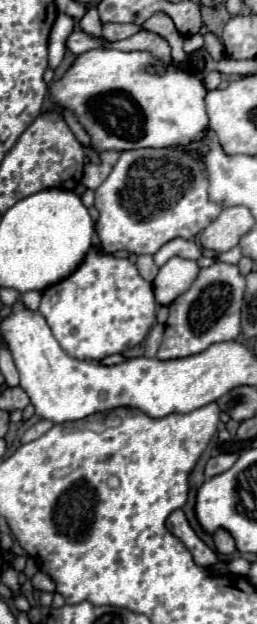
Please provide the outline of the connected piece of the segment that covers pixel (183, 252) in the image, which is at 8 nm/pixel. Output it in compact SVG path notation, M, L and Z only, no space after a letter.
M175 238L171 242L167 242L165 246L161 246L155 254L153 254L153 262L161 268L167 260L171 260L173 256L179 258L187 258L187 260L197 260L201 256L201 248L199 244L195 244L193 240L183 240L183 238Z

